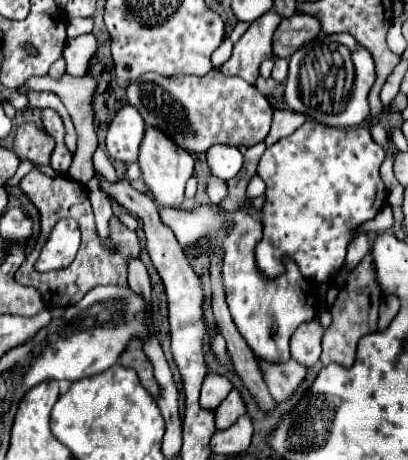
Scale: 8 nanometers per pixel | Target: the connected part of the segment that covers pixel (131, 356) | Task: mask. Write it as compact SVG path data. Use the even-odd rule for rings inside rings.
M133 337L133 339L131 339L131 343L127 345L127 349L121 353L119 363L121 363L123 367L135 369L137 375L139 375L139 379L141 379L141 385L143 385L153 397L159 395L159 385L157 385L157 381L155 381L155 377L153 377L151 363L147 361L147 357L145 357L145 353L143 353L143 349L141 349L139 337Z

